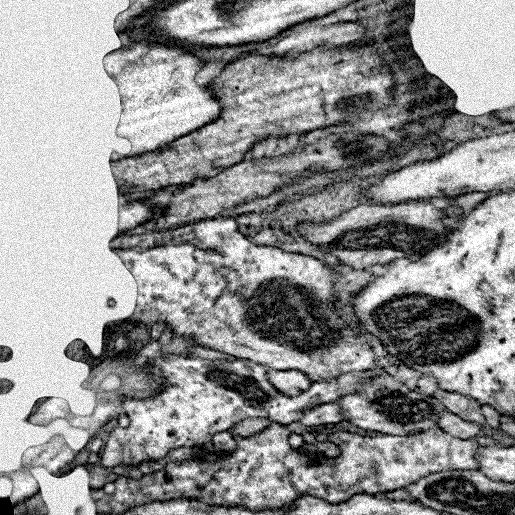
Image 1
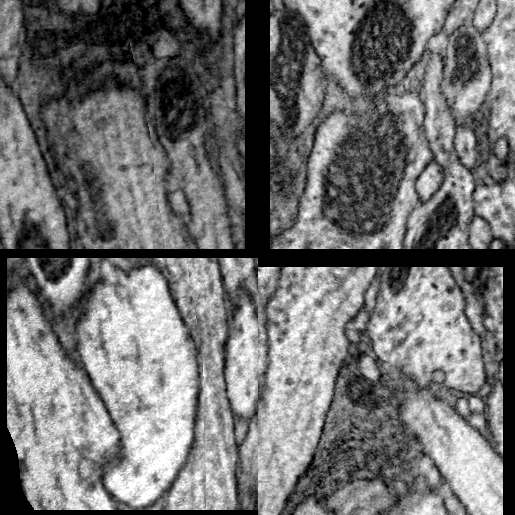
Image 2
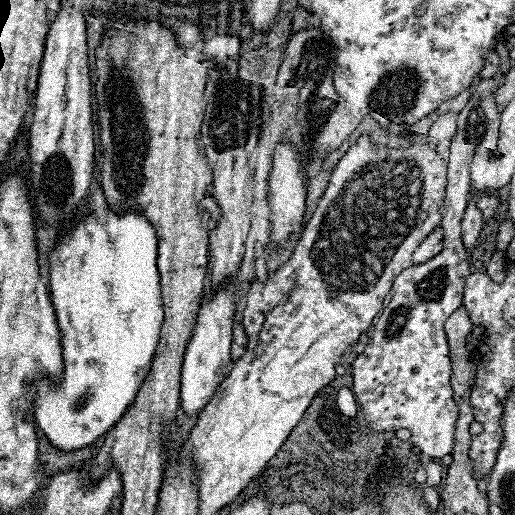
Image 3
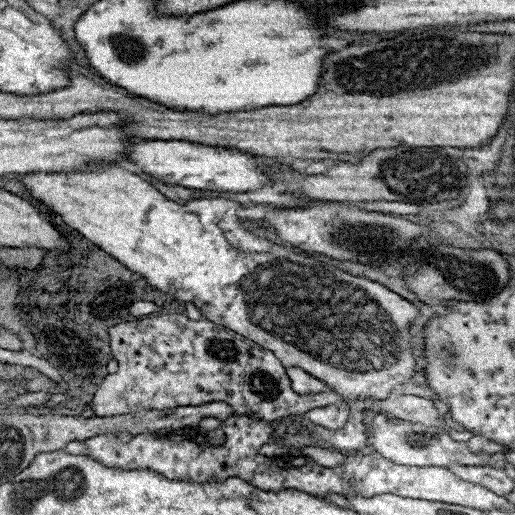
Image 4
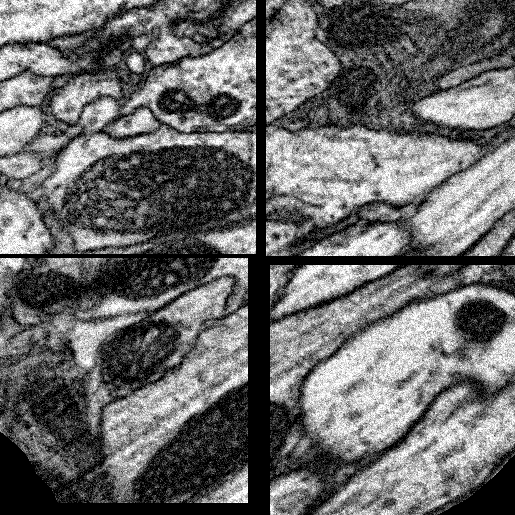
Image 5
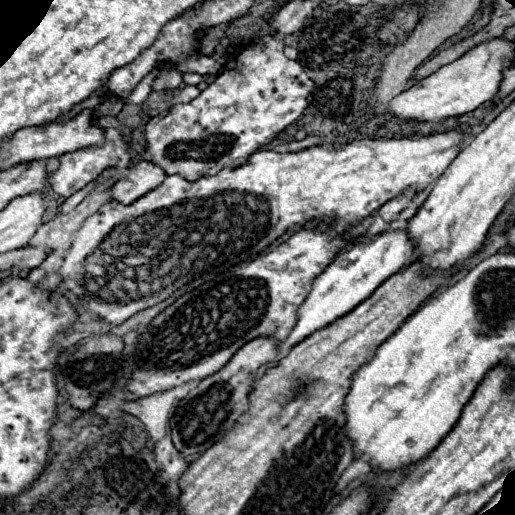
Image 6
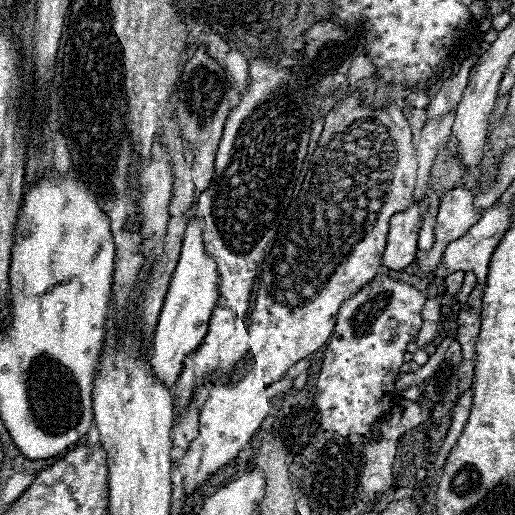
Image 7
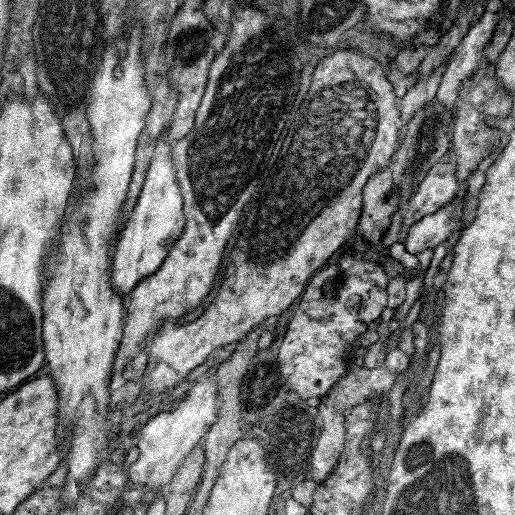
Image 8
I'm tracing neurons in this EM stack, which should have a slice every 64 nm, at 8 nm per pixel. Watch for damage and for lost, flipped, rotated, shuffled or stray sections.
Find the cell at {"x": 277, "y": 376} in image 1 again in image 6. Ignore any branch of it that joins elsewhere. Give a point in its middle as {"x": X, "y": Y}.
{"x": 143, "y": 175}

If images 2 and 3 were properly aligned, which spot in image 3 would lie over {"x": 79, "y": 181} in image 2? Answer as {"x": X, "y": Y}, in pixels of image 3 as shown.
{"x": 119, "y": 134}

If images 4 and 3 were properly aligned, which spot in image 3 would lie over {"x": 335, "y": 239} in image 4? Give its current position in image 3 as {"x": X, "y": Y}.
{"x": 293, "y": 200}

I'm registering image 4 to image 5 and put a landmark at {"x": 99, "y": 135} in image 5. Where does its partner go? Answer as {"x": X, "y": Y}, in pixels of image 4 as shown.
{"x": 347, "y": 395}

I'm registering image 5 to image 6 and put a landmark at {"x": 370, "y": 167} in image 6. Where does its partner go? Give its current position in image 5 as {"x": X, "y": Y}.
{"x": 370, "y": 163}

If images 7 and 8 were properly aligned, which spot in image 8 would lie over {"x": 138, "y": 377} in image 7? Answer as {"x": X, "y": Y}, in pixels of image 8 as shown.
{"x": 91, "y": 302}

